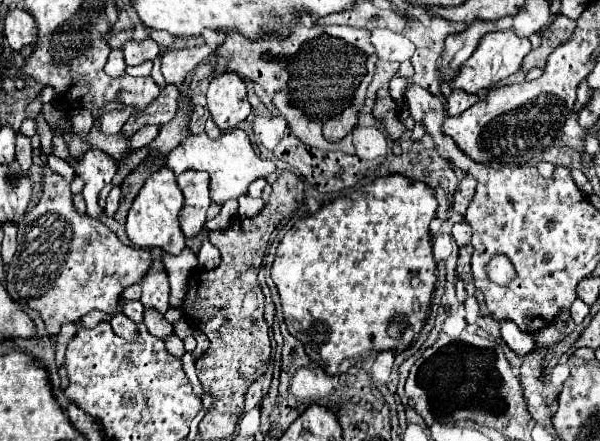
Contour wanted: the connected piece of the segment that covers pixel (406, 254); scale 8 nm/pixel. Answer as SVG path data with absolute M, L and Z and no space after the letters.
M395 173L395 175L389 175L389 177L377 177L375 181L371 181L361 191L355 191L349 196L338 198L331 205L321 206L317 213L299 219L285 233L285 237L281 239L281 245L277 249L275 263L271 267L271 279L277 285L277 291L281 295L283 317L285 317L285 323L289 325L289 333L303 343L307 355L311 359L315 359L329 375L347 373L357 361L367 359L371 355L371 351L379 353L379 351L387 351L387 349L399 349L401 345L409 345L425 325L425 317L427 317L427 311L431 307L431 297L433 297L433 289L435 289L435 281L437 281L437 277L435 277L437 267L435 267L435 261L433 261L431 235L429 235L429 223L435 217L437 199L435 199L431 187L427 187L421 181L411 181L411 179Z

